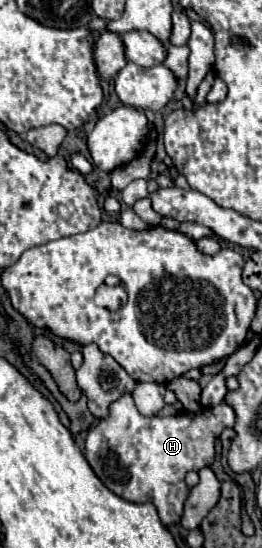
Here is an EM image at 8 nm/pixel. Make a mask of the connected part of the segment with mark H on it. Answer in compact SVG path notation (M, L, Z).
M124 393L110 405L108 417L100 419L86 435L84 457L98 479L118 497L134 503L152 501L164 525L178 523L182 505L188 497L184 477L188 471L200 471L214 461L214 443L226 427L236 421L234 409L226 401L194 413L180 413L172 417L142 417L130 393Z

